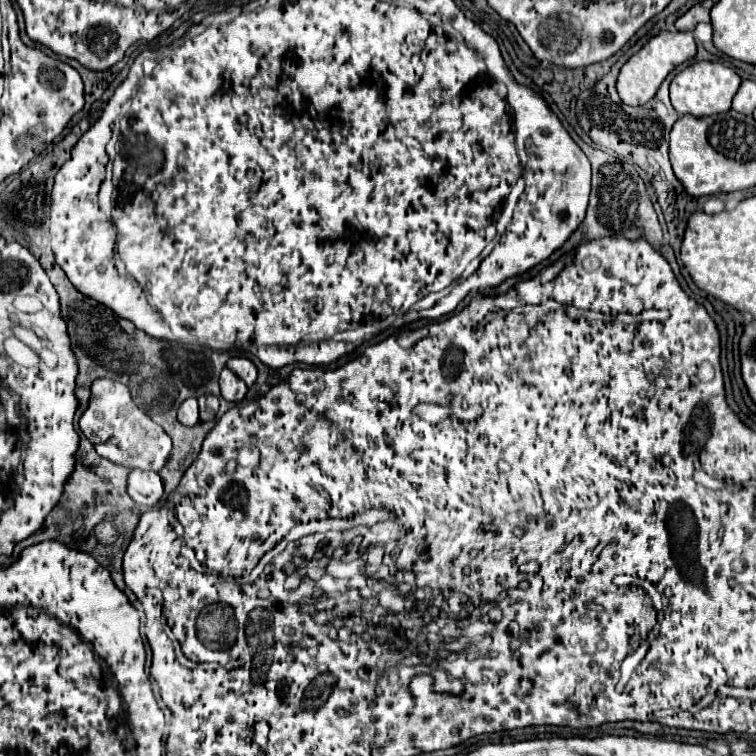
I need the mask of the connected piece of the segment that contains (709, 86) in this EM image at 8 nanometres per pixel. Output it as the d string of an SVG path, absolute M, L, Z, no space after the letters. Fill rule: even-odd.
M697 61L679 71L669 89L671 89L671 103L677 109L679 115L695 115L695 117L705 117L713 113L723 113L731 109L731 99L737 93L741 83L741 77L725 67L723 63L717 61Z

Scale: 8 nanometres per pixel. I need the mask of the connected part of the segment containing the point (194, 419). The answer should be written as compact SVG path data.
M195 397L183 401L183 405L181 405L179 411L177 411L177 419L179 419L183 425L187 425L187 427L199 423L199 409L197 409L197 399L195 399Z

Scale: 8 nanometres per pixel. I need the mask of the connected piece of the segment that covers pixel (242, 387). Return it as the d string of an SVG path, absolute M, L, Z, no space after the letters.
M227 367L219 377L219 385L221 385L221 395L227 401L241 401L247 393L247 385L239 377L235 377L235 373L231 373L231 369Z

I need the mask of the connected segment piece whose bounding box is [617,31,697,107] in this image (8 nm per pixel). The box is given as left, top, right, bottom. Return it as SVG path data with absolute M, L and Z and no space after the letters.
M661 31L659 35L651 37L629 61L621 67L619 79L617 79L617 91L623 103L627 105L645 105L659 89L663 79L681 63L689 61L695 55L695 39L691 31Z

